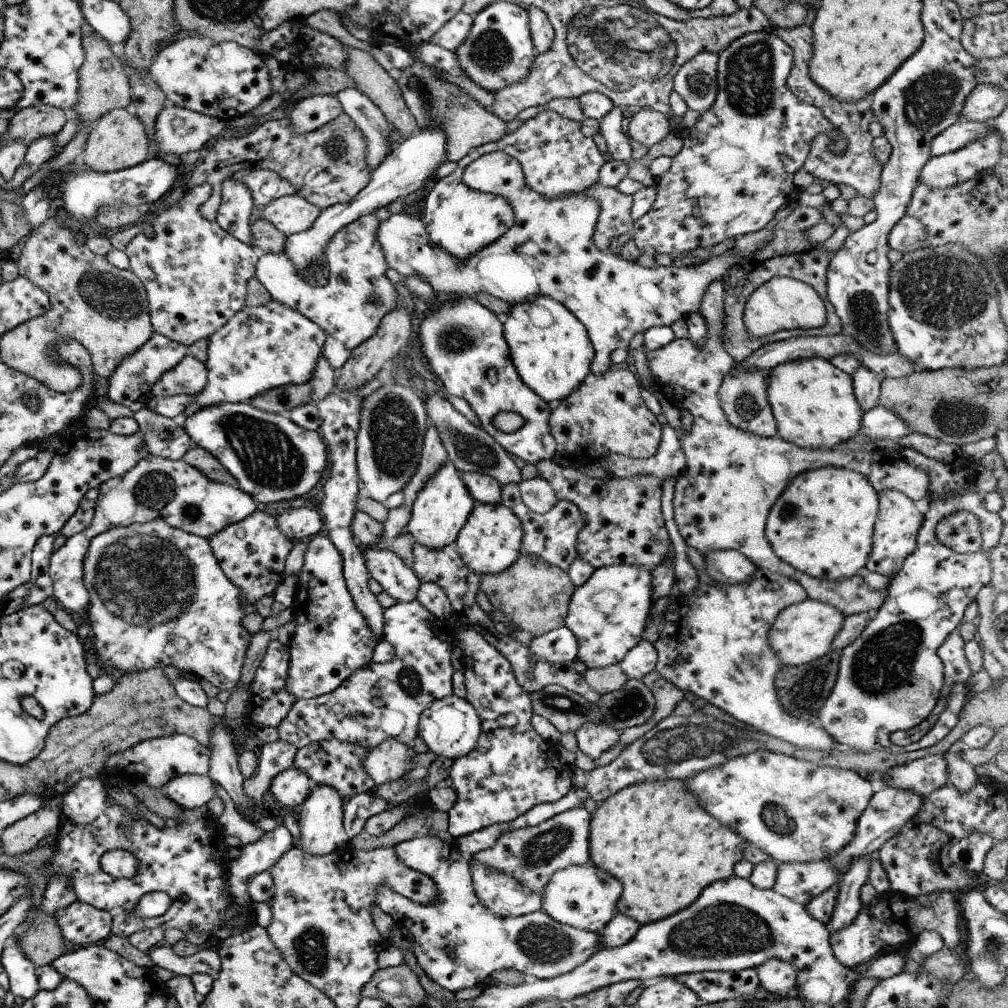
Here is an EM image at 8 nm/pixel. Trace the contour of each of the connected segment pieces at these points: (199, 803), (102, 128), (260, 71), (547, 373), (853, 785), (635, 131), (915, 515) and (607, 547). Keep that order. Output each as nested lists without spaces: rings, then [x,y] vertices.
[[[183,774],[170,780],[163,791],[180,808],[200,810],[205,809],[206,804],[217,795],[216,785],[209,775]]]
[[[116,108],[97,119],[89,132],[86,148],[84,148],[79,162],[93,171],[102,173],[120,171],[146,162],[150,157],[148,146],[148,135],[142,121],[126,109]]]
[[[196,35],[180,38],[158,53],[150,74],[176,106],[225,122],[251,112],[269,95],[270,70],[264,56],[234,41],[214,42]]]
[[[546,295],[513,305],[503,324],[503,335],[522,382],[544,402],[555,405],[568,398],[591,372],[595,350],[586,328],[564,304]]]
[[[772,751],[736,756],[722,766],[708,768],[684,781],[686,790],[700,800],[700,806],[718,822],[732,828],[747,843],[754,844],[778,863],[809,863],[840,852],[856,836],[857,819],[868,808],[872,791],[869,779],[852,770],[822,767]]]
[[[642,109],[628,122],[629,138],[650,148],[668,136],[669,124],[666,116],[654,109]]]
[[[886,490],[878,498],[879,513],[874,526],[872,552],[868,554],[865,572],[878,572],[892,579],[900,572],[906,557],[914,552],[924,517],[914,501],[899,490]]]
[[[554,460],[538,462],[536,470],[550,482],[559,500],[574,502],[580,509],[583,526],[575,547],[578,557],[595,569],[629,564],[654,572],[666,556],[675,558],[662,517],[662,485],[656,476],[636,474],[630,478],[594,479],[573,466],[565,467]]]

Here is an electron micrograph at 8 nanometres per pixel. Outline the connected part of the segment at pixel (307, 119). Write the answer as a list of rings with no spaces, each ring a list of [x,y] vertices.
[[[314,95],[300,99],[294,109],[288,112],[294,134],[308,134],[318,130],[342,113],[342,105],[332,95]]]

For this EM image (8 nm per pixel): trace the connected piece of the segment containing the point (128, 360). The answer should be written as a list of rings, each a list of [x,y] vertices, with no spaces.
[[[155,332],[150,340],[146,340],[146,344],[142,344],[142,348],[138,348],[134,354],[126,356],[118,364],[118,368],[112,372],[112,376],[108,379],[106,398],[114,404],[127,405],[134,412],[147,407],[154,395],[154,388],[156,388],[159,378],[174,368],[186,354],[189,354],[189,347]]]

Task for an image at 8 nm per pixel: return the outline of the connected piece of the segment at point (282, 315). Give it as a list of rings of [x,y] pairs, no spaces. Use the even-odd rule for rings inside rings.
[[[274,300],[259,307],[245,306],[208,338],[208,382],[185,413],[214,404],[248,403],[267,390],[306,384],[314,376],[326,332],[306,316]]]

